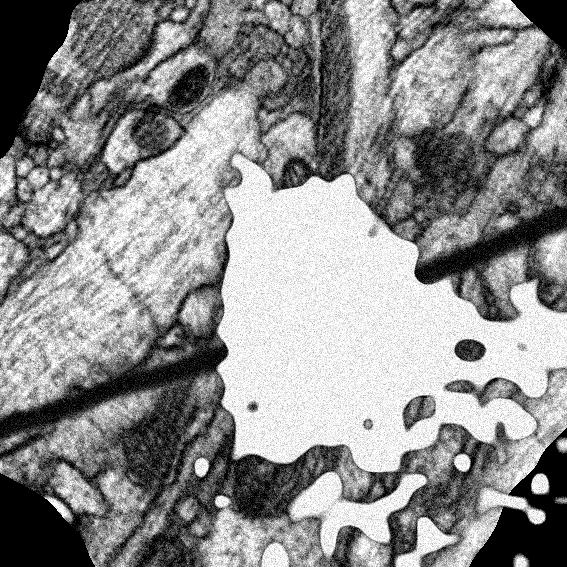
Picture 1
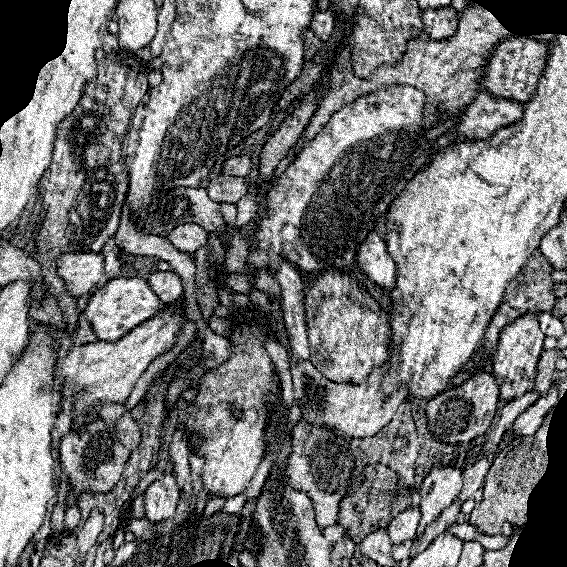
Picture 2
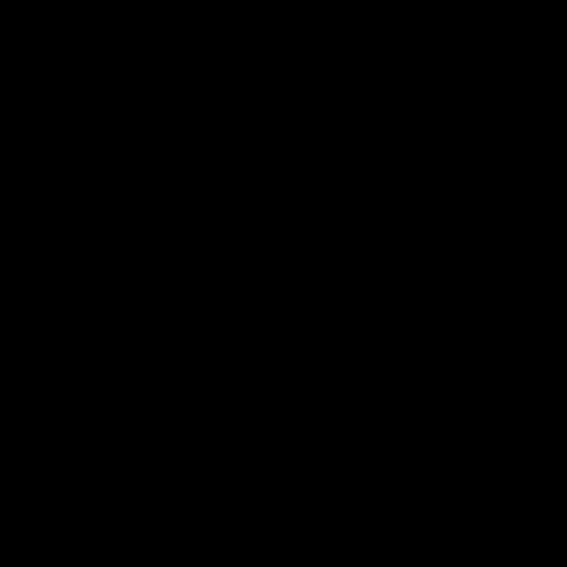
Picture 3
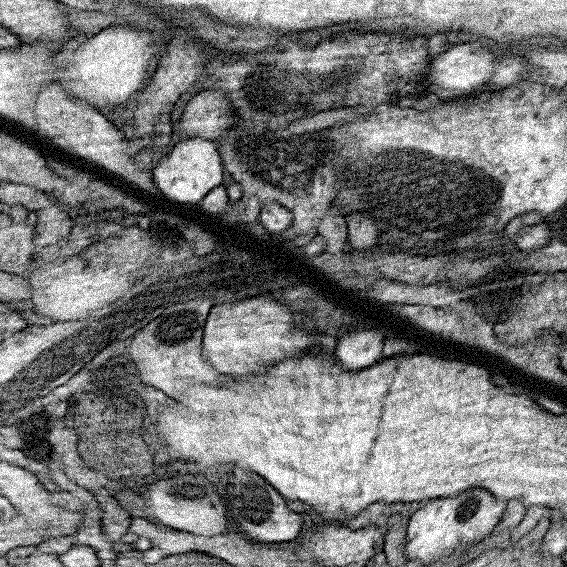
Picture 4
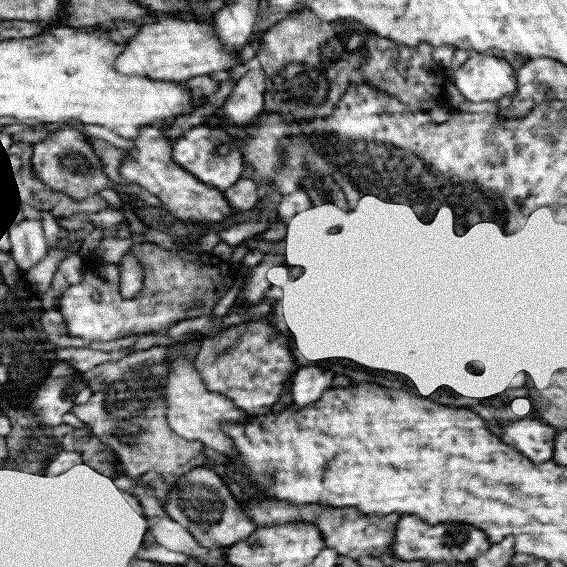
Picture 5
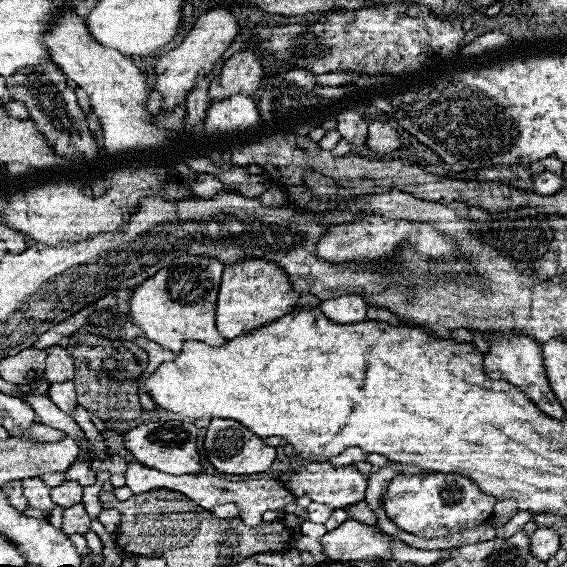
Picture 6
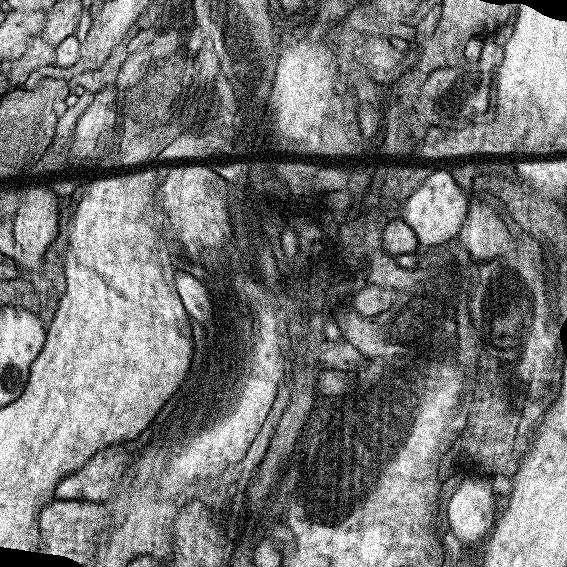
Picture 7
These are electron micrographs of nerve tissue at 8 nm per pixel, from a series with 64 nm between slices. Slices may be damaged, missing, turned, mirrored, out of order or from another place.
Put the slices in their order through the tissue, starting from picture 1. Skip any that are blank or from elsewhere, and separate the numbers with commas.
1, 6, 4, 7, 2, 5

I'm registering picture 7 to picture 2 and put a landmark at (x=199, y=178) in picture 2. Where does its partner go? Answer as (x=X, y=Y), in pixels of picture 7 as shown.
(x=367, y=366)

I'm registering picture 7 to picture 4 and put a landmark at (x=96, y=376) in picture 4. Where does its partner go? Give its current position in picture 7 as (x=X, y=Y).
(x=210, y=83)

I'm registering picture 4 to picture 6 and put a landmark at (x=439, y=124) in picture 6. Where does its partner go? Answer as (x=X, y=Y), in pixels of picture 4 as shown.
(x=417, y=201)

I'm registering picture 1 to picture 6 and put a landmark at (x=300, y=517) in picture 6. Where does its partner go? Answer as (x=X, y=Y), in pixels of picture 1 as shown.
(x=41, y=161)

